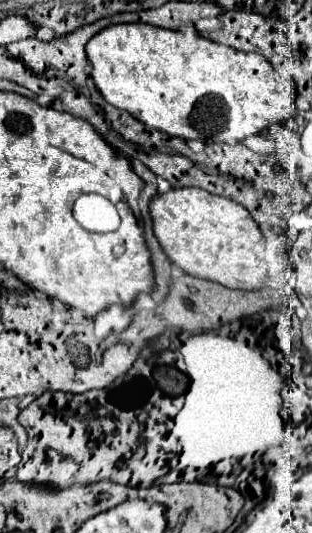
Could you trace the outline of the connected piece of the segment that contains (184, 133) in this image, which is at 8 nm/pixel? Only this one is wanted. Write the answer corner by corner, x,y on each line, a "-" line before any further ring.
143,23
109,25
85,45
87,59
93,65
91,79
107,103
129,111
147,127
181,139
209,139
215,143
239,143
261,129
283,123
295,113
295,83
285,83
263,55
237,51
215,43
199,33
181,33

